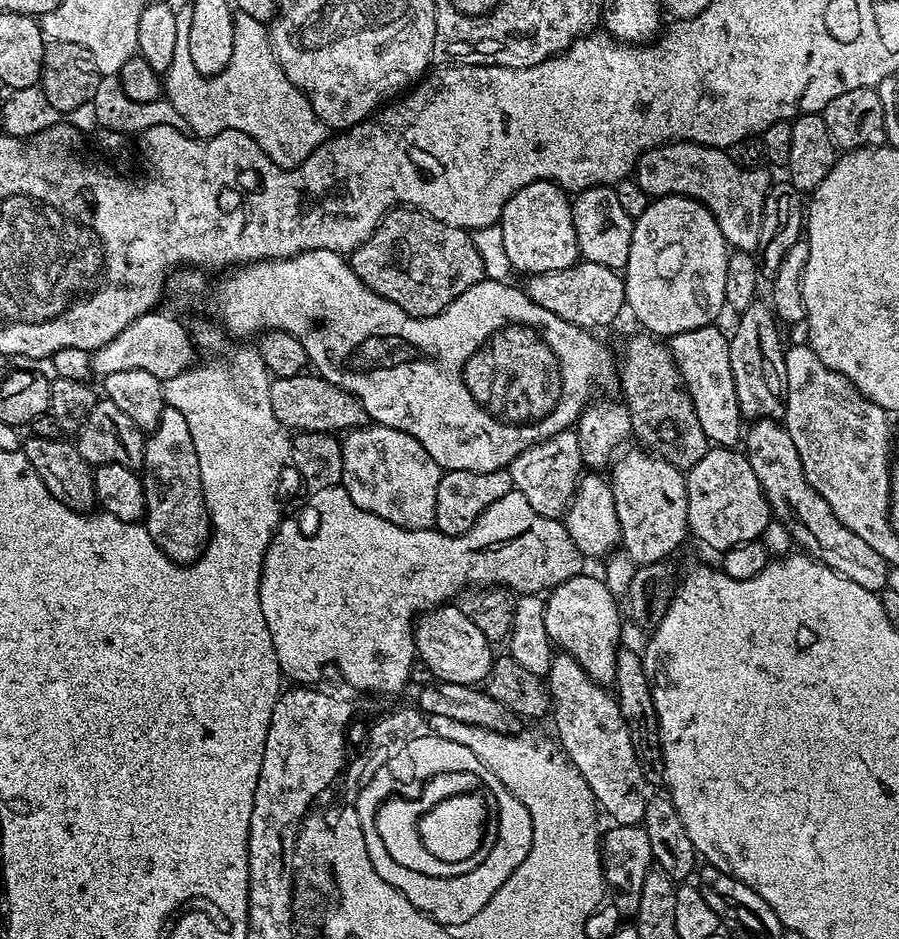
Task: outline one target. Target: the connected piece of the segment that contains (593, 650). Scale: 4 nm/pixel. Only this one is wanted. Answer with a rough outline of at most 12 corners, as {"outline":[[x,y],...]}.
{"outline":[[599,575],[547,593],[546,634],[615,681],[622,608]]}

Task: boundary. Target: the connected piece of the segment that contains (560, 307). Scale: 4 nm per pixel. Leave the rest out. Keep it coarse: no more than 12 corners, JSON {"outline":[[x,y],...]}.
{"outline":[[581,259],[527,277],[535,304],[600,330],[625,311],[617,269]]}

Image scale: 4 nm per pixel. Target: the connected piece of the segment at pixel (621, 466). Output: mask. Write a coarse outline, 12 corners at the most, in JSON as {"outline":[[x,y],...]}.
{"outline":[[632,446],[611,465],[620,544],[639,566],[689,539],[688,481]]}

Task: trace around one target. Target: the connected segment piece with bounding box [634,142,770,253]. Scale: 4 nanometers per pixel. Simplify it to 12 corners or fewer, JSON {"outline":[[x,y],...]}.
{"outline":[[673,142],[644,152],[649,198],[688,196],[726,242],[755,253],[770,179],[727,151]]}

